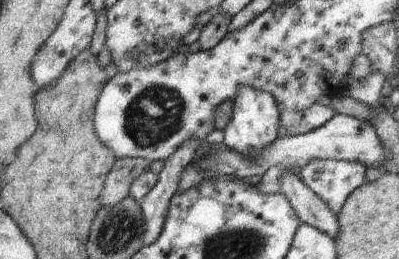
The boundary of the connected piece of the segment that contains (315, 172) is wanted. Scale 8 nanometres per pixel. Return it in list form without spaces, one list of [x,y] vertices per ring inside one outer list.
[[[341,160],[309,161],[297,171],[301,181],[338,214],[348,195],[365,183],[363,163]]]

